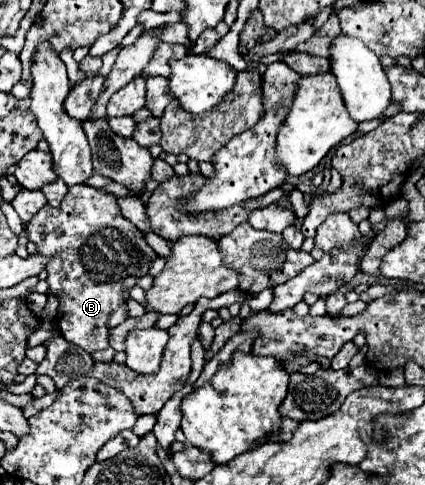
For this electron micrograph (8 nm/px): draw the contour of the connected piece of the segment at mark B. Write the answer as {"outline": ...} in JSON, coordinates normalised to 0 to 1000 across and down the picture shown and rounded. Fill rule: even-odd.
{"outline":[[[191,379],[181,388],[162,388],[162,404],[153,404],[153,421],[139,429],[101,425],[96,437],[68,458],[64,466],[68,499],[87,507],[87,520],[120,528],[115,553],[111,553],[111,581],[115,581],[115,606],[139,610],[139,647],[134,668],[153,701],[167,709],[214,726],[247,722],[256,713],[256,685],[261,676],[280,672],[299,660],[299,619],[304,598],[322,586],[322,577],[341,565],[351,565],[351,548],[369,532],[365,515],[341,499],[341,487],[332,474],[322,474],[280,433],[275,404]]]}

